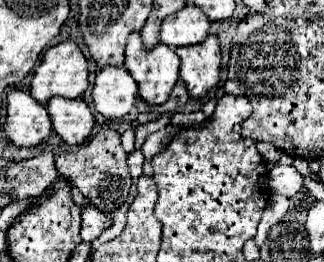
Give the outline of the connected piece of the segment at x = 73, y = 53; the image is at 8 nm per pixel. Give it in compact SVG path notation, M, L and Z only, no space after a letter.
M69 38L57 46L51 46L43 58L41 58L41 64L35 68L33 72L33 80L31 80L31 94L37 102L41 104L47 104L49 98L53 98L55 94L57 96L65 96L65 98L79 98L83 96L83 92L87 90L89 86L89 62L87 58L83 56L79 44Z

